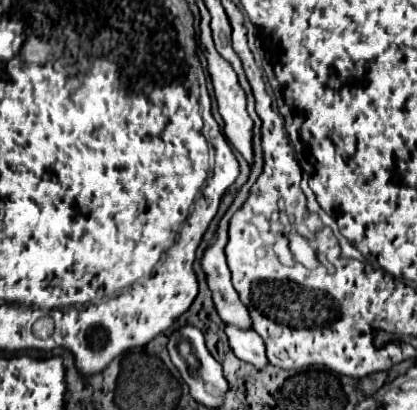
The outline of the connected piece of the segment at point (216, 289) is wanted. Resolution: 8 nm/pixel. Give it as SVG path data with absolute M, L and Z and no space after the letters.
M228 207L224 217L218 221L216 241L204 251L200 265L202 265L202 271L206 273L206 281L208 281L208 287L212 291L214 307L216 307L220 319L224 323L234 323L236 327L252 327L250 315L248 315L244 303L240 301L238 293L232 287L230 269L228 269L226 257L224 257L226 227L228 227L228 221L234 215L234 211L238 211L238 209Z

